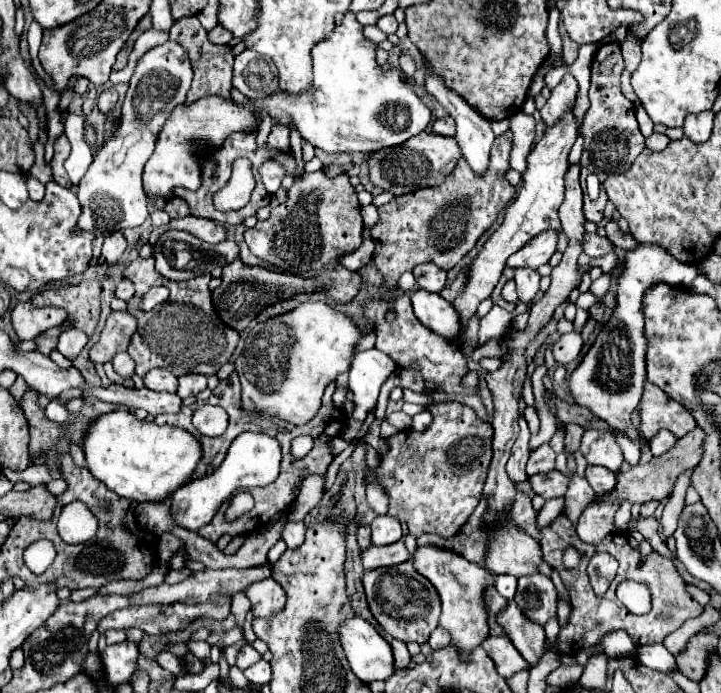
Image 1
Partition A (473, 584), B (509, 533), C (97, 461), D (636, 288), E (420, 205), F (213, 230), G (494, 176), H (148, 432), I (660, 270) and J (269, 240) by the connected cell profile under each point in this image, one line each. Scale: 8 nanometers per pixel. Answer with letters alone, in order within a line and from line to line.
A
B
C H
D I
E G
F
J

